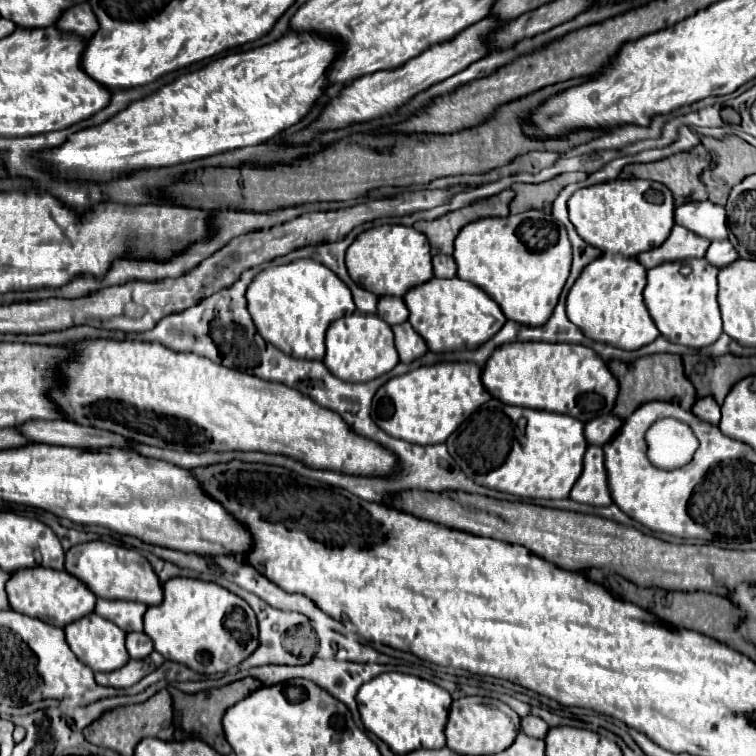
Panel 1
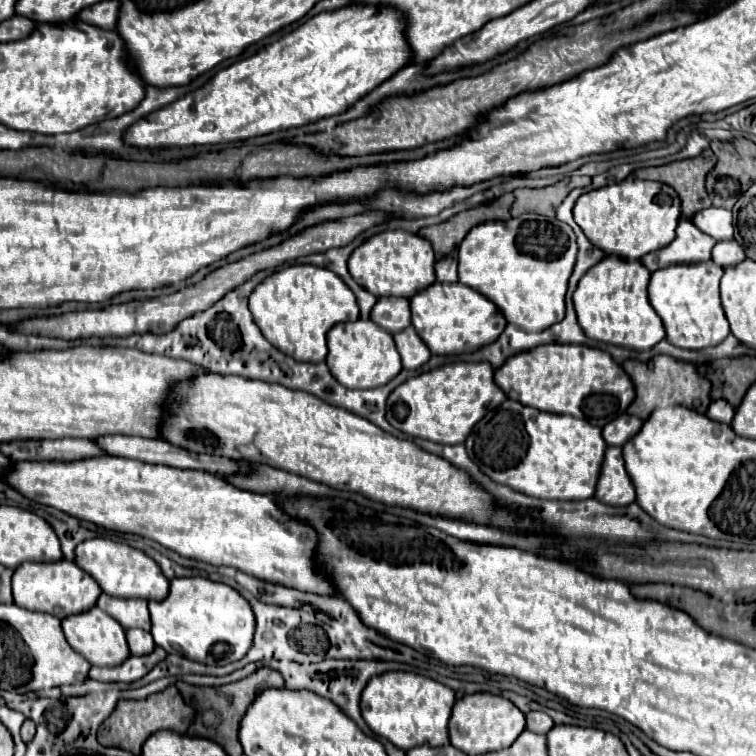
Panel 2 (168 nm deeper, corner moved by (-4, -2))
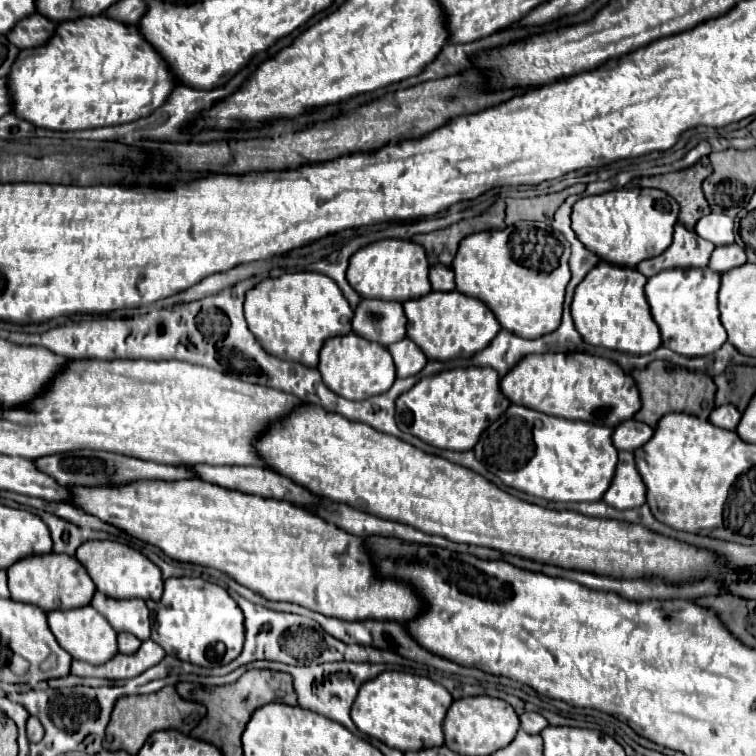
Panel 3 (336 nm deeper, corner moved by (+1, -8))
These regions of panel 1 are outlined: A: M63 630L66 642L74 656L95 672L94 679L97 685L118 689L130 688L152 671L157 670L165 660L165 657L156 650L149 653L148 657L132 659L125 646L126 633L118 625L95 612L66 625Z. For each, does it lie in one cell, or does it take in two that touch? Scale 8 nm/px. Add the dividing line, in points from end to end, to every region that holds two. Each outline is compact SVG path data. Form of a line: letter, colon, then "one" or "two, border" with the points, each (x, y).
A: two, border (131, 658), (113, 670), (95, 672)

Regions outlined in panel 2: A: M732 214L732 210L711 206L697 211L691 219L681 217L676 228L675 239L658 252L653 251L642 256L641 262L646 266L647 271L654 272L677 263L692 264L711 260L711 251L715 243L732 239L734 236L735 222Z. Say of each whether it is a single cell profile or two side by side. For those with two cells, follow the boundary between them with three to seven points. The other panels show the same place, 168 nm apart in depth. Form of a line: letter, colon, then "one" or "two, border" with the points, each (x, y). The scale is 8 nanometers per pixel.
A: two, border (690, 220), (703, 232), (716, 241)

